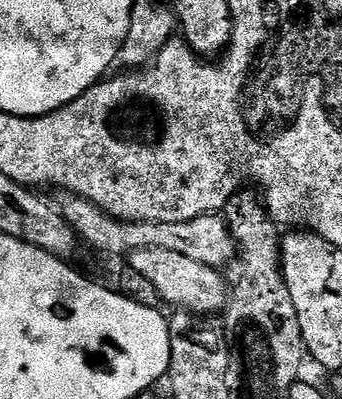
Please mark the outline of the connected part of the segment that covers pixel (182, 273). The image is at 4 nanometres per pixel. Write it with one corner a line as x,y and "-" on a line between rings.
134,250
126,257
127,267
142,274
158,290
161,301
172,308
197,314
219,313
228,303
228,285
225,277
217,269
202,266
202,262
193,262
191,258
182,258
182,254
174,254
174,250

